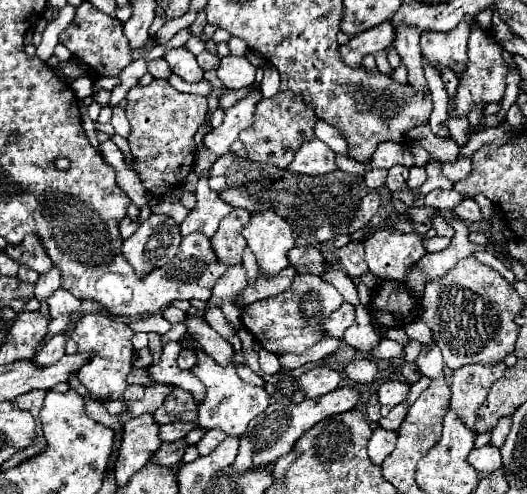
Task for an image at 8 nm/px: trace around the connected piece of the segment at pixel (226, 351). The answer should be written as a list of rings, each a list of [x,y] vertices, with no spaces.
[[[190,317],[186,319],[186,325],[188,325],[188,333],[194,333],[194,339],[202,345],[202,349],[206,349],[206,353],[222,367],[226,365],[234,365],[234,367],[240,367],[240,363],[234,361],[234,347],[222,339],[204,319],[198,319],[198,317]]]

